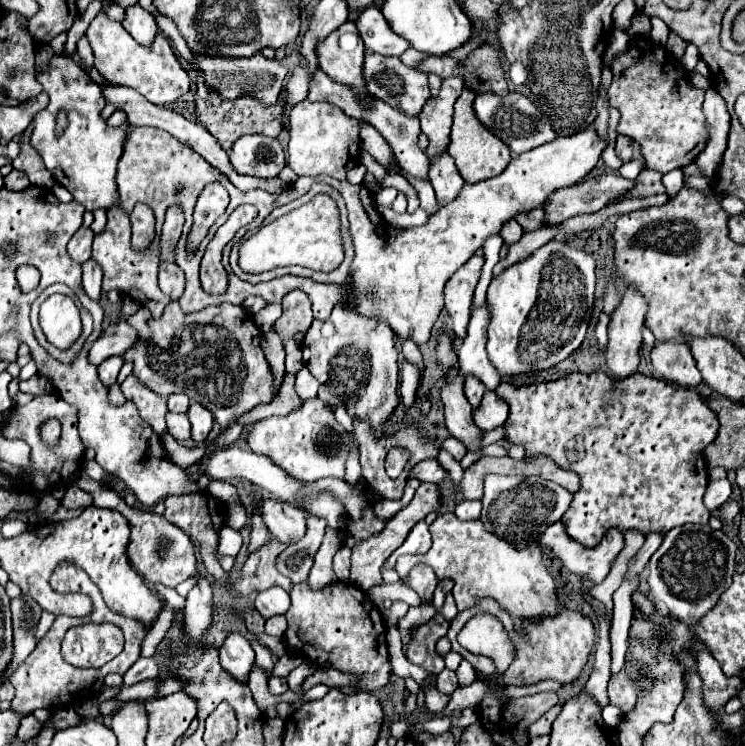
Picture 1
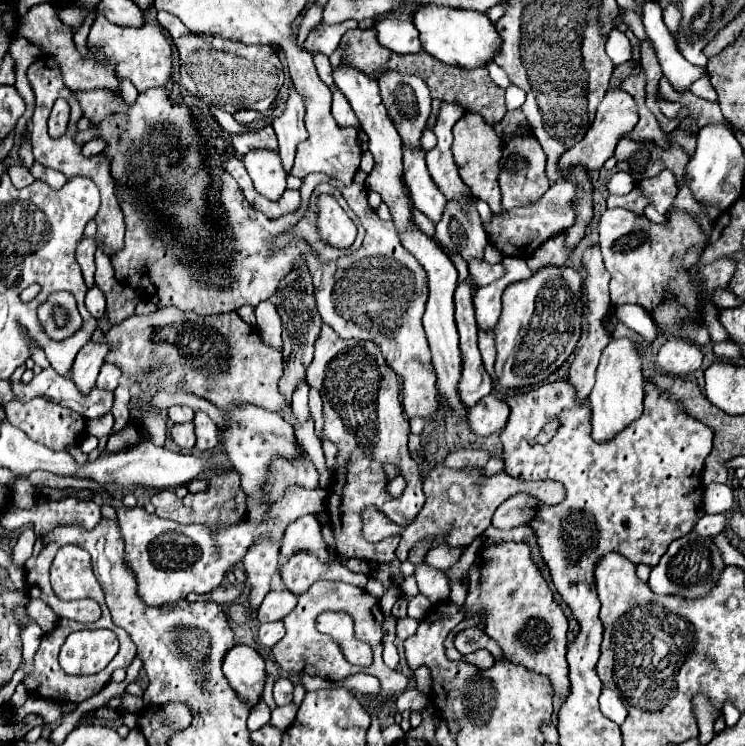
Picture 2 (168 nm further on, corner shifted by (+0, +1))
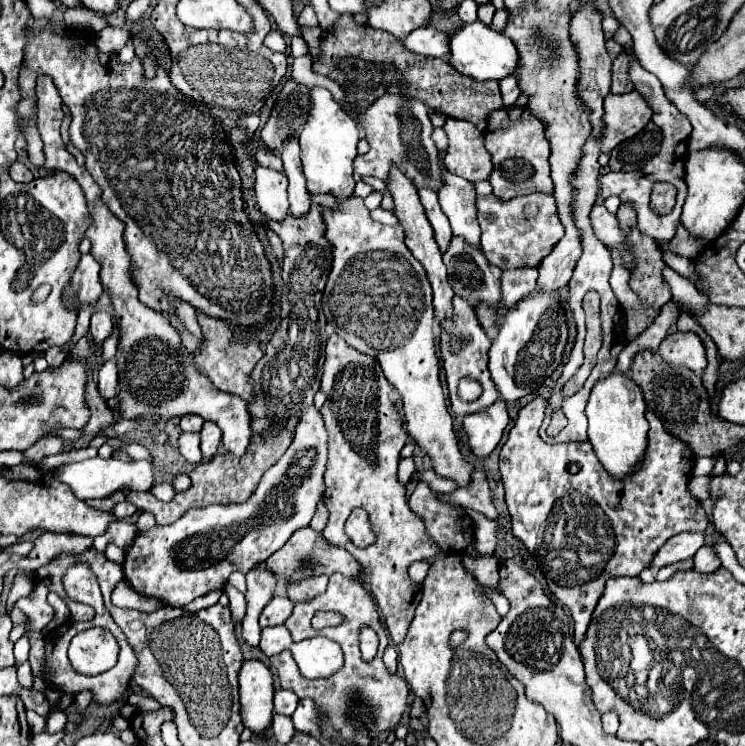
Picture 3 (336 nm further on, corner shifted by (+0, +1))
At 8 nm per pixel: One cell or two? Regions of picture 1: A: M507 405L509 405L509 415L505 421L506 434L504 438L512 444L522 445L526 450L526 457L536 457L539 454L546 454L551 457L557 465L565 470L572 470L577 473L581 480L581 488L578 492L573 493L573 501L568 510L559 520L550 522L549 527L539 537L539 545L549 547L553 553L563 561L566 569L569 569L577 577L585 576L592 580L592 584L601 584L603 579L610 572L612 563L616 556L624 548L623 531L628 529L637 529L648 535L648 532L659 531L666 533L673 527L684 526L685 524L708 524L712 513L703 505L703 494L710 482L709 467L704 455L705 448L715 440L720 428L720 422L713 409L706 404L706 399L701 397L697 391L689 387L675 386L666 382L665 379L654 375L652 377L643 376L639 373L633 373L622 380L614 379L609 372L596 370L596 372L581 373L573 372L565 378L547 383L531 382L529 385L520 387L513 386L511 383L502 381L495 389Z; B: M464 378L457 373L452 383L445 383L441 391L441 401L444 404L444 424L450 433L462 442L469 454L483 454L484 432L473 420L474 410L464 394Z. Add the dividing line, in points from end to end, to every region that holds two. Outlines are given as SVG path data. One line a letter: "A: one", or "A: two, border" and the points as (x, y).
A: two, border (559, 520), (571, 537), (587, 546), (599, 541), (611, 526), (622, 532)
B: one

